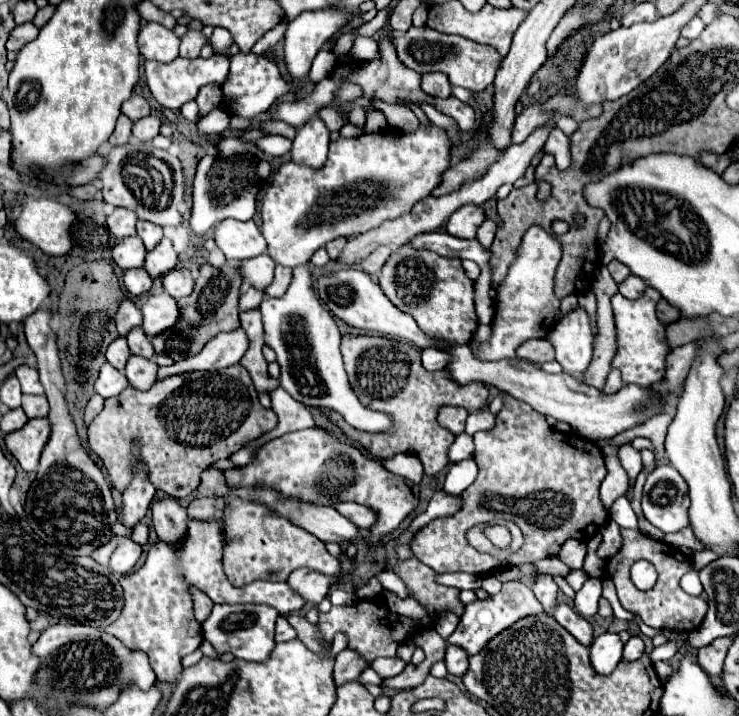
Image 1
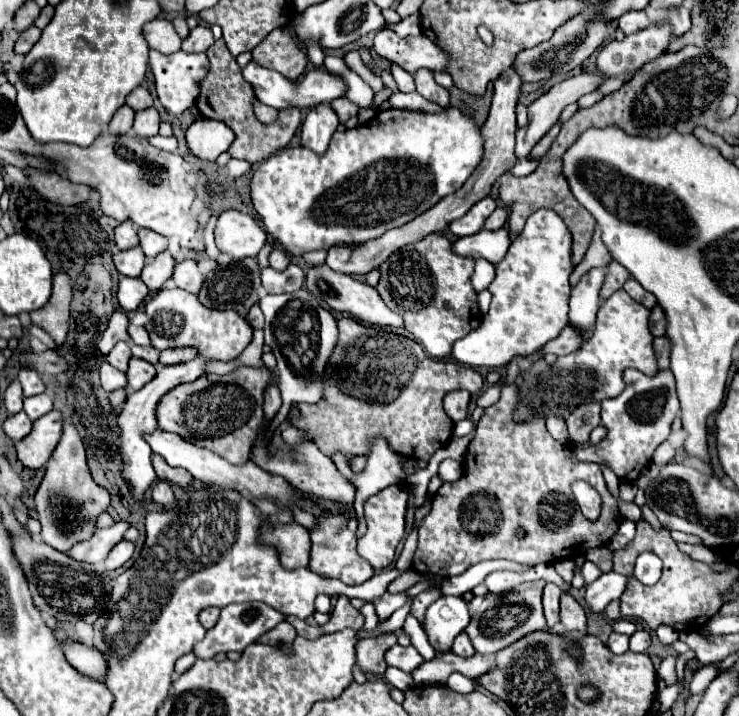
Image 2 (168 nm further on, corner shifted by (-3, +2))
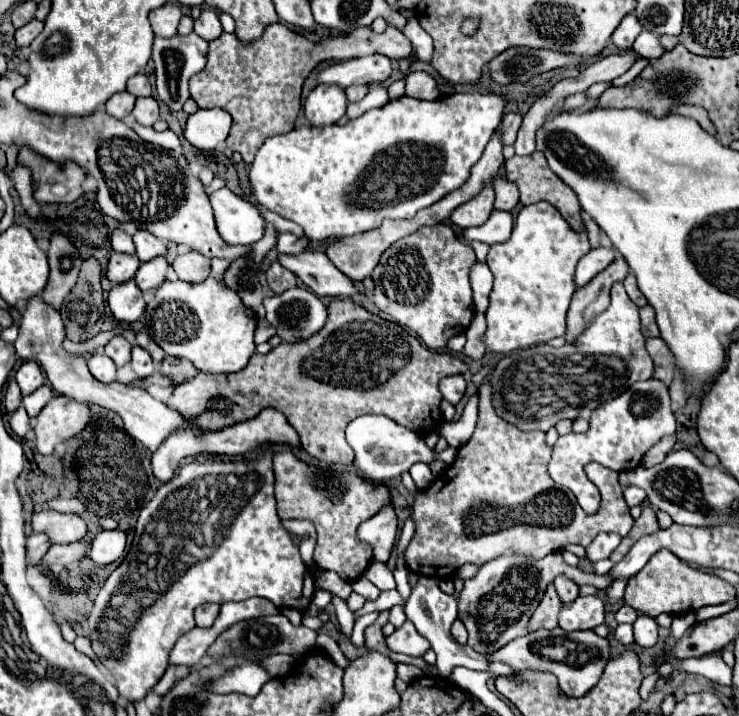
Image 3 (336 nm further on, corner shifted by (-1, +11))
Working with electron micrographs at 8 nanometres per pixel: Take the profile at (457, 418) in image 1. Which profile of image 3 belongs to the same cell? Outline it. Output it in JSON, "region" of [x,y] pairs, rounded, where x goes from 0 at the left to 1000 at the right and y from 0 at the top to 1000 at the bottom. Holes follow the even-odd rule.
{"region":[[[609,524],[609,527],[595,529],[595,549],[612,566],[617,566],[625,557],[628,546],[631,546],[631,532],[625,524]]]}

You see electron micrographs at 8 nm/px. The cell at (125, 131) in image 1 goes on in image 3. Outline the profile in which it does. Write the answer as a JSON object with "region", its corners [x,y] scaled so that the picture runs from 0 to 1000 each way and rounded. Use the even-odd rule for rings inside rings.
{"region":[[[173,127],[157,130],[157,133],[152,133],[146,138],[143,158],[152,161],[152,163],[157,163],[157,166],[168,166],[181,152],[181,141],[184,141],[184,135],[179,130],[173,130]]]}

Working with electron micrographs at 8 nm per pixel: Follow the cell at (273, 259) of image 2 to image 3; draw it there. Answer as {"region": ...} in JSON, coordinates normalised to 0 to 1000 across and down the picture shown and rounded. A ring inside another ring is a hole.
{"region":[[[379,325],[376,328],[376,342],[373,342],[373,351],[376,353],[387,353],[387,356],[395,356],[395,353],[409,353],[414,351],[419,342],[419,334],[411,331],[411,337],[406,337],[406,331],[395,328],[395,325]]]}

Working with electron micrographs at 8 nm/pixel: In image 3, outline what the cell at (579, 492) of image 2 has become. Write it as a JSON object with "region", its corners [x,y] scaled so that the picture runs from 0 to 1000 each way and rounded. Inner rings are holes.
{"region":[[[885,529],[866,532],[831,560],[820,560],[817,566],[804,571],[793,605],[760,608],[747,627],[742,661],[752,675],[769,680],[785,700],[785,708],[796,719],[801,719],[809,714],[813,694],[808,680],[794,668],[792,649],[806,644],[831,658],[861,655],[866,652],[871,633],[899,608],[909,608],[912,602],[915,602],[915,585],[907,571],[904,541],[896,532]]]}

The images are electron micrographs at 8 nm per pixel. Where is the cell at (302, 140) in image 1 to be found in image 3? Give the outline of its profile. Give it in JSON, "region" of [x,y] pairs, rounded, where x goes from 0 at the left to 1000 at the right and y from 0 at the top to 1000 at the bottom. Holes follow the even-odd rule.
{"region":[[[430,119],[414,135],[411,158],[422,175],[449,175],[468,158],[468,130],[460,119]]]}

